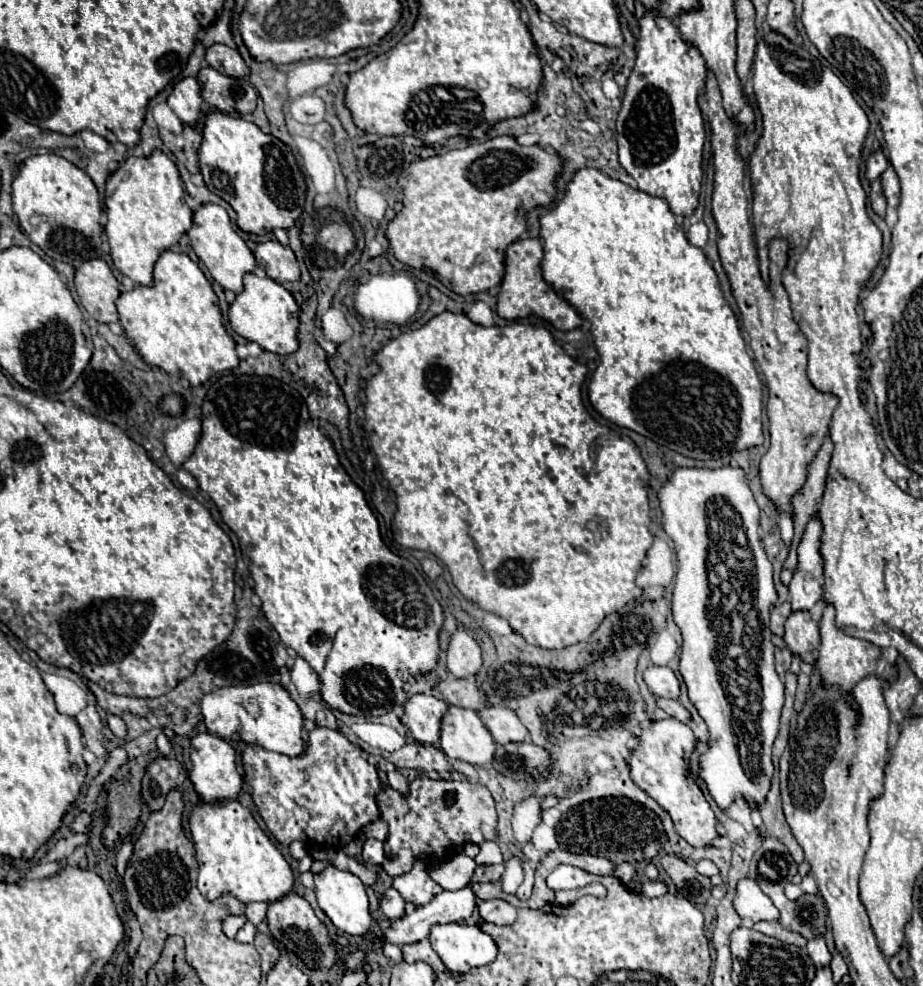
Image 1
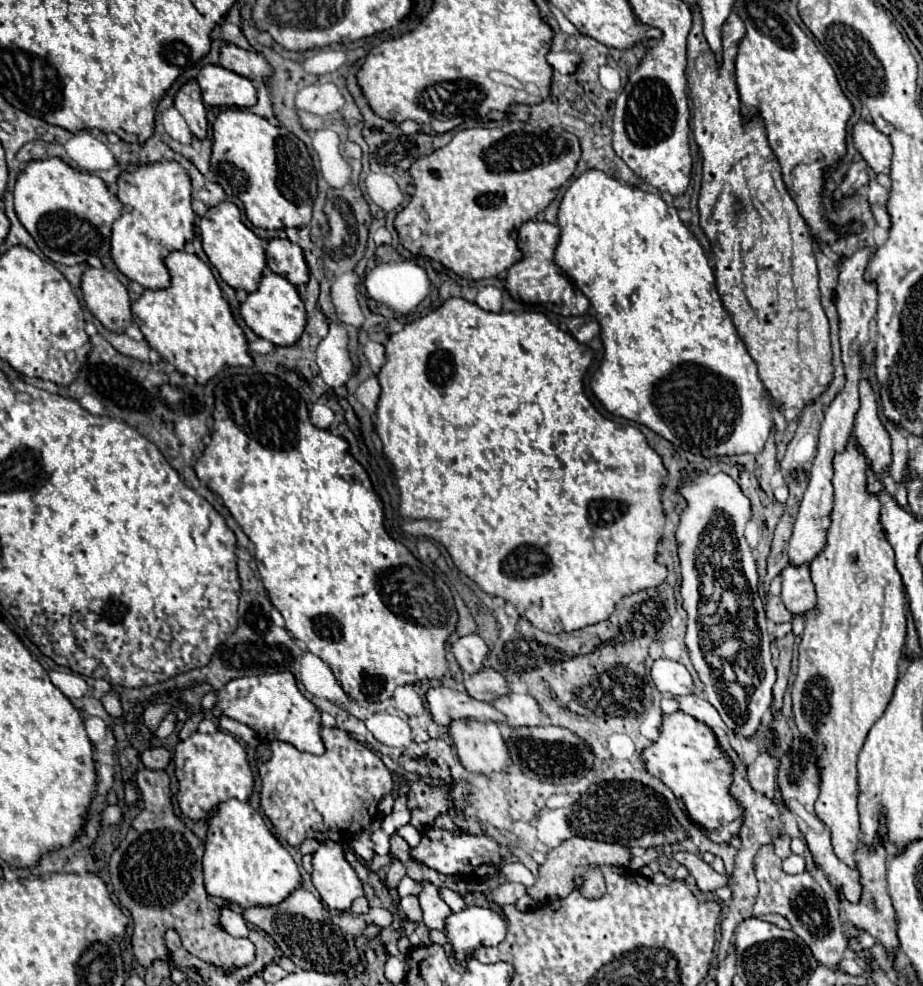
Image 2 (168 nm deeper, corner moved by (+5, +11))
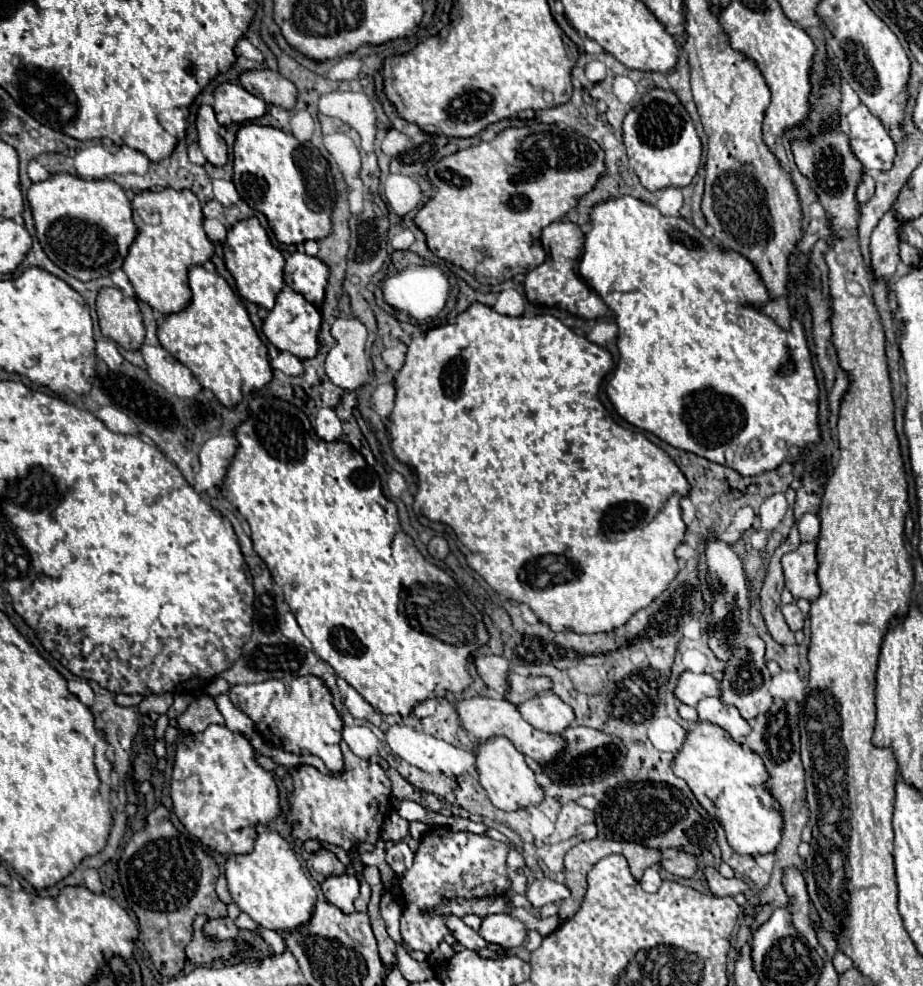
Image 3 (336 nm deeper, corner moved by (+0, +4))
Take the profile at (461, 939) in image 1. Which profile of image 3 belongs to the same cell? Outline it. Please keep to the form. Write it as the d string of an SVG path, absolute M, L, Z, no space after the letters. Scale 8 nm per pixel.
M488 915L482 919L482 925L478 929L478 935L484 941L496 943L504 949L514 949L522 945L526 933L528 933L526 927L510 915Z

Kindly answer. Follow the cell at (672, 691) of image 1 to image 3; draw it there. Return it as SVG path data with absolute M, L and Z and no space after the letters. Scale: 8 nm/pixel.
M684 671L678 681L676 681L676 689L674 695L676 699L680 699L682 703L696 707L696 703L704 697L712 697L718 695L720 687L718 681L712 675L696 675L692 671Z

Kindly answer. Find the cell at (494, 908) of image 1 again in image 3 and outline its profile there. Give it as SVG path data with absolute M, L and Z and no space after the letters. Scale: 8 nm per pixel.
M548 877L536 879L528 885L526 899L532 903L532 907L542 907L546 903L556 903L558 899L564 899L568 895L568 889L564 883L556 883Z

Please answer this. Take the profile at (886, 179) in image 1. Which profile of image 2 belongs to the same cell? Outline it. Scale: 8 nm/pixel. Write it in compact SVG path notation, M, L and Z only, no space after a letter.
M859 120L853 126L853 144L861 158L869 164L869 168L877 174L889 174L891 166L891 152L893 146L889 138L879 132L869 120Z

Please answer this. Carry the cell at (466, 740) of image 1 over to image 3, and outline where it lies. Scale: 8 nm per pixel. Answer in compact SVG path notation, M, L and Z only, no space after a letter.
M490 737L488 741L480 741L474 749L474 757L476 757L478 781L498 809L512 811L518 807L536 805L544 799L542 789L536 783L534 771L526 765L524 755L506 737Z

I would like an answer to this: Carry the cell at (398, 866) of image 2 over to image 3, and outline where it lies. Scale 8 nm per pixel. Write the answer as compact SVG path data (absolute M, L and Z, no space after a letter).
M400 841L400 843L394 843L388 851L386 851L386 863L394 869L394 873L398 875L398 877L402 877L406 871L408 871L408 867L412 867L412 851L408 849L408 845L404 843L404 841Z

